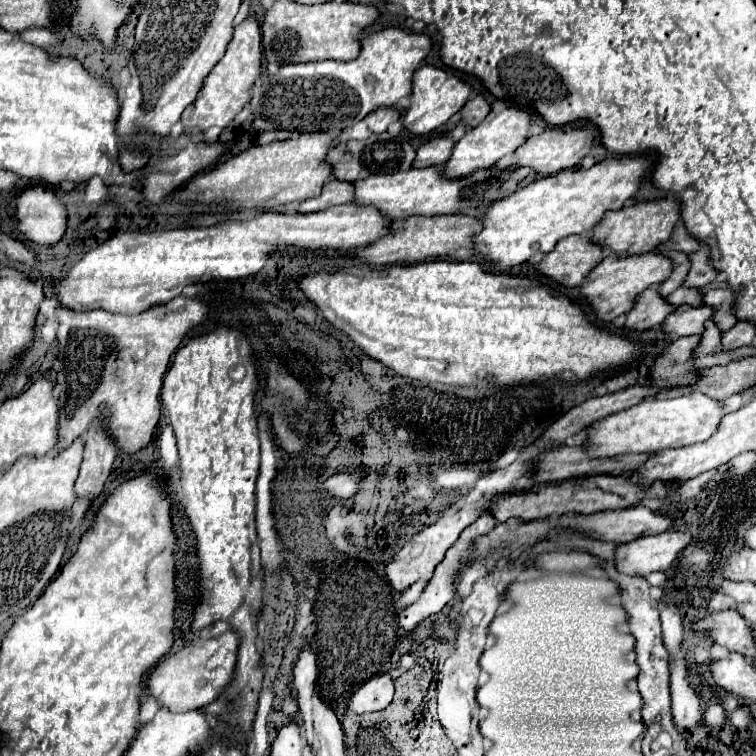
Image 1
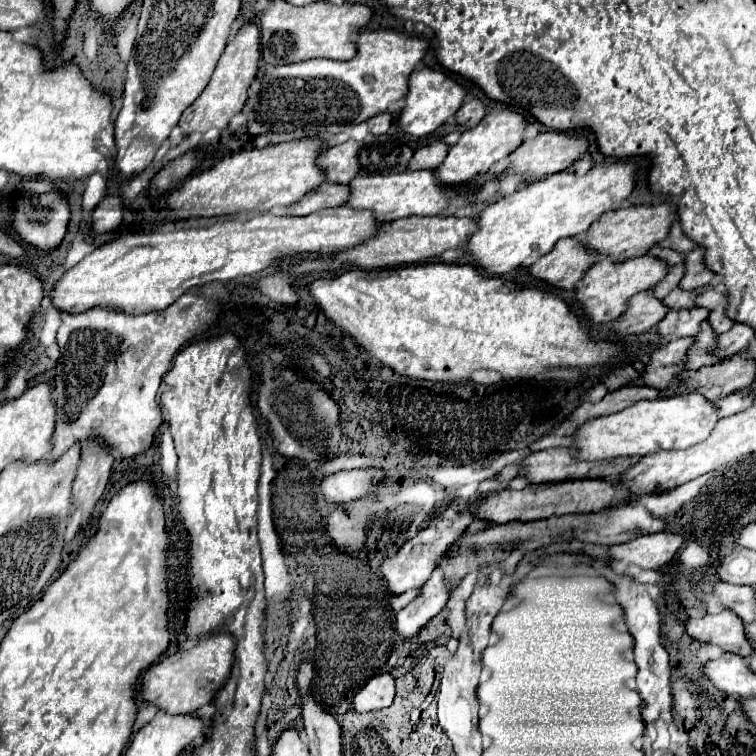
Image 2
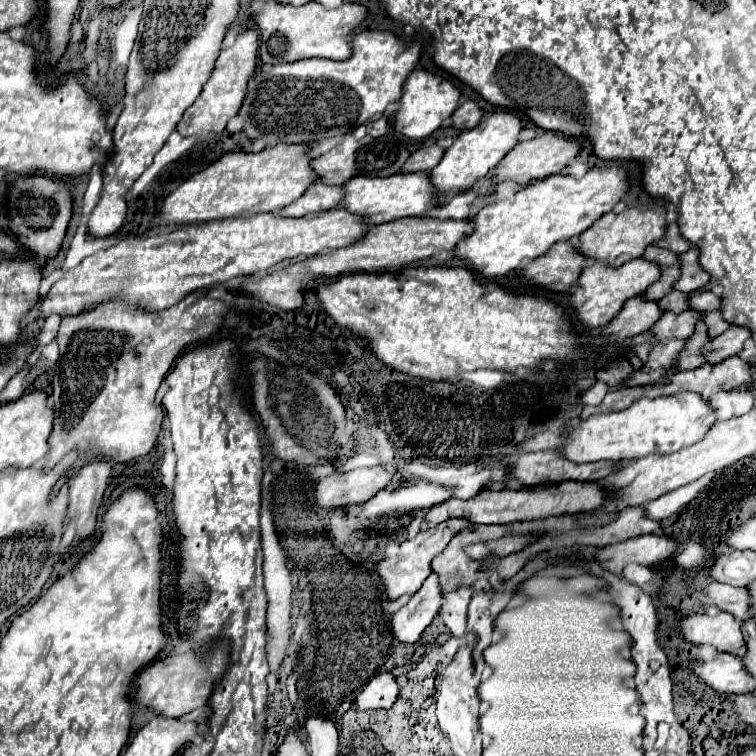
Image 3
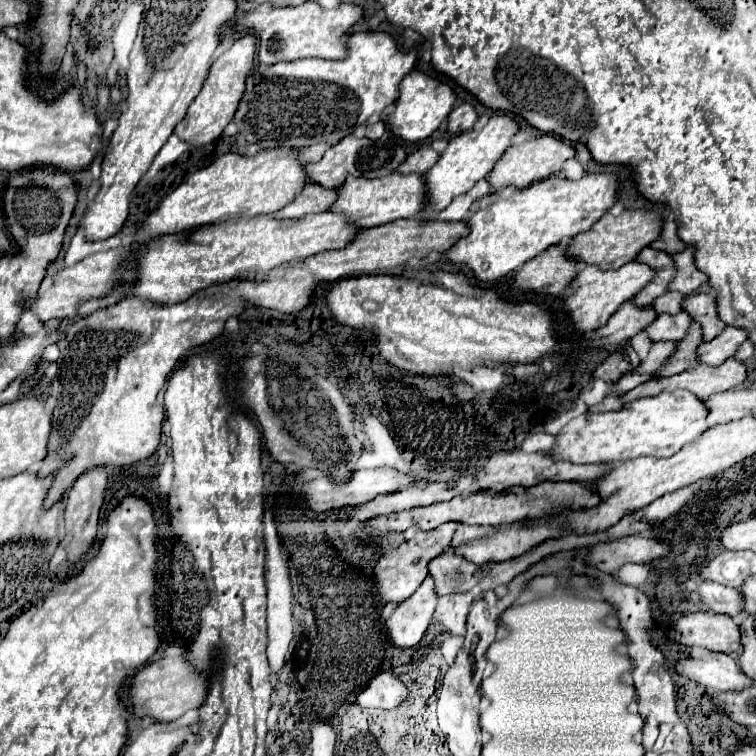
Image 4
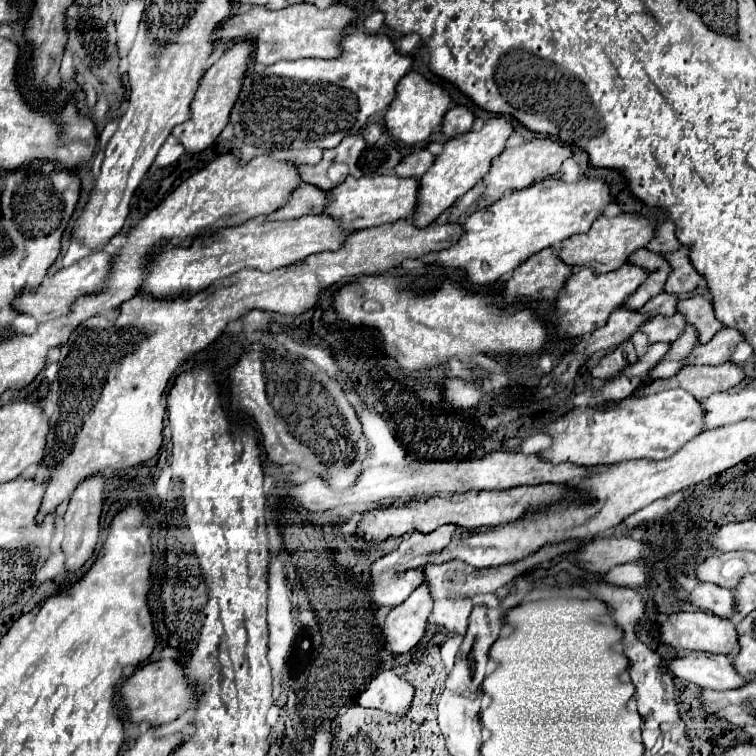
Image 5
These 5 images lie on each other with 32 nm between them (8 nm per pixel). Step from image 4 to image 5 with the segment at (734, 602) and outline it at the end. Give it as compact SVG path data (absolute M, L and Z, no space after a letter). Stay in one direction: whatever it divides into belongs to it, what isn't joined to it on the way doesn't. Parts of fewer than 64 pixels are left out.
M696 584L696 588L682 596L686 602L698 606L700 610L710 610L716 616L732 616L732 590L716 588L716 584Z

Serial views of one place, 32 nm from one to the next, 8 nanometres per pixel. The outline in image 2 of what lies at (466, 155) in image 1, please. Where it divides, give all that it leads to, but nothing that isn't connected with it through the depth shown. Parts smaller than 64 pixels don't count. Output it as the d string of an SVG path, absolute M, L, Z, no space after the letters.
M504 108L504 110L498 110L498 112L486 114L486 118L476 128L466 130L460 136L460 140L448 150L448 156L444 158L444 162L434 170L436 182L442 184L442 186L448 184L448 188L454 188L456 184L458 186L468 184L476 176L486 174L492 164L506 158L512 150L516 150L522 144L522 132L524 130L526 130L526 118L518 112Z

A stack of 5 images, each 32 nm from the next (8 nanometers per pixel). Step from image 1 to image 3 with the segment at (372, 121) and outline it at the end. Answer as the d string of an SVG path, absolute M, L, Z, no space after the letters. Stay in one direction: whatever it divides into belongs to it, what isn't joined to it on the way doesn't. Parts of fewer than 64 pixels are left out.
M380 116L378 120L368 122L366 128L368 128L368 136L380 138L380 136L384 136L384 134L388 132L388 128L390 128L390 126L388 126L388 118L386 118L386 116Z

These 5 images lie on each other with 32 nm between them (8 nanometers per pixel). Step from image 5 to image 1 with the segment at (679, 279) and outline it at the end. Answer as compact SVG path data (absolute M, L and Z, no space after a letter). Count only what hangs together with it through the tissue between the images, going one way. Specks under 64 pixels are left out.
M700 246L696 252L690 254L690 270L688 270L688 276L682 286L704 288L706 284L710 284L716 278L716 274L718 272L712 270L712 266L708 264L708 248Z

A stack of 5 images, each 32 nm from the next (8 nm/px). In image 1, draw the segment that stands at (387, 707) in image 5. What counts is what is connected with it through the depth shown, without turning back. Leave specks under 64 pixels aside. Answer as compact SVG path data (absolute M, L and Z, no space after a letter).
M388 674L374 676L368 680L348 702L348 710L354 714L366 714L384 710L394 696L394 682Z

